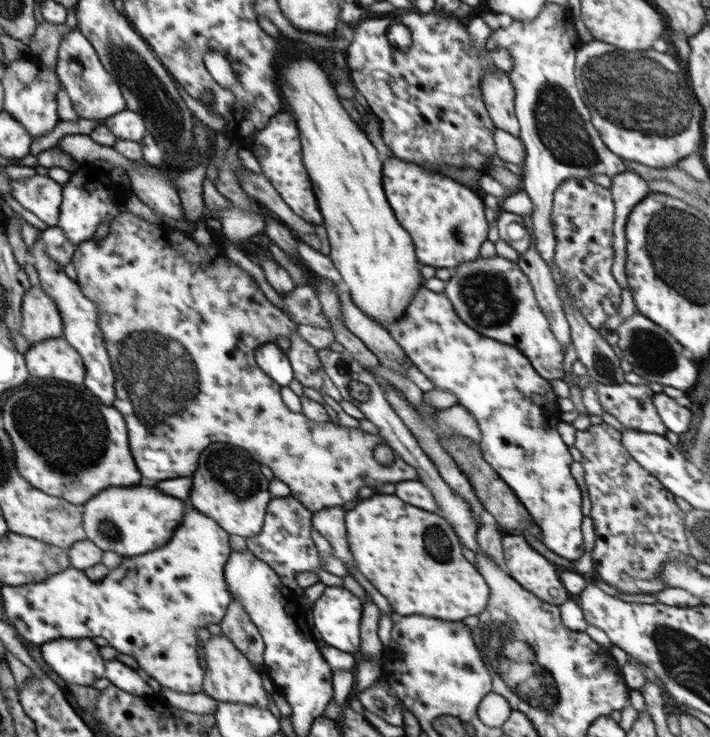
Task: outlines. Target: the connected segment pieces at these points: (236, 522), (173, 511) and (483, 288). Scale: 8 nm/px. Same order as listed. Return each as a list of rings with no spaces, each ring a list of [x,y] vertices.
[[[228,443],[210,444],[202,453],[198,470],[192,476],[190,504],[198,512],[213,518],[229,535],[250,538],[263,527],[266,510],[272,495],[268,480],[260,473],[260,465],[242,448]]]
[[[106,488],[84,505],[83,529],[96,546],[126,556],[138,556],[164,546],[182,522],[184,502],[156,488]]]
[[[494,255],[493,257],[478,257],[476,260],[460,263],[455,267],[455,273],[445,283],[444,294],[451,300],[458,316],[470,328],[498,342],[518,347],[531,362],[534,370],[546,380],[562,380],[566,372],[562,366],[565,351],[555,339],[549,320],[537,303],[535,292],[529,278],[518,266],[518,263]]]

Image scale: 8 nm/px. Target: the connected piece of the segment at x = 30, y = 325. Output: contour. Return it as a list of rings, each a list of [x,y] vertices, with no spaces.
[[[31,287],[23,296],[19,333],[30,345],[63,336],[63,320],[55,302],[41,289]]]

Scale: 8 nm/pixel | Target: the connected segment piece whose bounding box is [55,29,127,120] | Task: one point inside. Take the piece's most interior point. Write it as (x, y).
(95, 95)

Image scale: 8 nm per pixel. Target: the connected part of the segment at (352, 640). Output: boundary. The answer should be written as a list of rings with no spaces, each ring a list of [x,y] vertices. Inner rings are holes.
[[[326,587],[324,592],[310,608],[313,614],[313,627],[322,635],[322,641],[330,646],[359,655],[361,647],[361,618],[363,602],[345,587]]]

